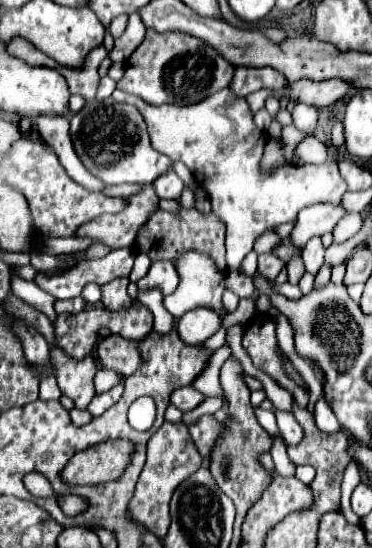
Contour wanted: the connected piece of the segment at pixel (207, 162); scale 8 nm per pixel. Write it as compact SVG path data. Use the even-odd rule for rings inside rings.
M224 88L204 102L192 106L152 106L142 98L114 90L116 102L134 104L148 126L150 144L154 150L166 154L172 160L180 160L188 166L200 186L208 192L212 210L226 224L226 264L228 270L238 270L244 256L252 250L254 240L268 228L280 226L296 218L296 214L320 202L340 202L346 188L344 178L338 172L338 162L328 160L320 166L282 166L272 170L270 176L262 174L260 158L266 144L266 134L252 126L252 112L244 98L234 96L230 88Z

